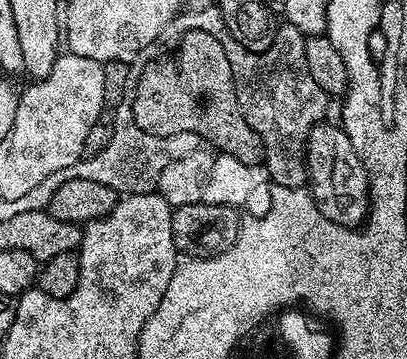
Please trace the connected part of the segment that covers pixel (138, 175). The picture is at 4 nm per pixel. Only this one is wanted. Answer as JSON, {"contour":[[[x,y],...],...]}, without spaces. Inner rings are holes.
{"contour":[[[131,108],[115,110],[116,122],[110,125],[108,141],[102,151],[93,157],[83,156],[68,167],[72,179],[91,179],[93,183],[106,183],[118,195],[130,193],[150,193],[159,186],[162,171],[170,167],[172,161],[182,159],[182,155],[201,148],[200,137],[194,131],[178,131],[178,135],[150,135],[138,127],[132,117]]]}

